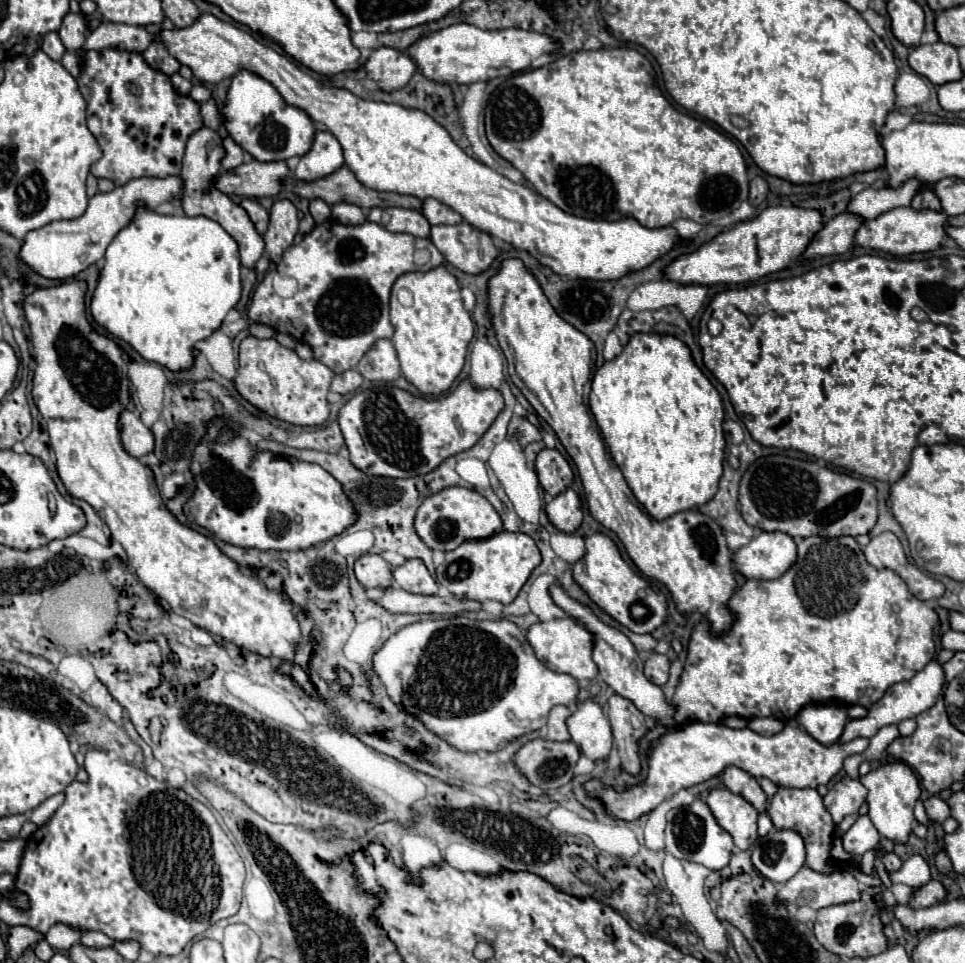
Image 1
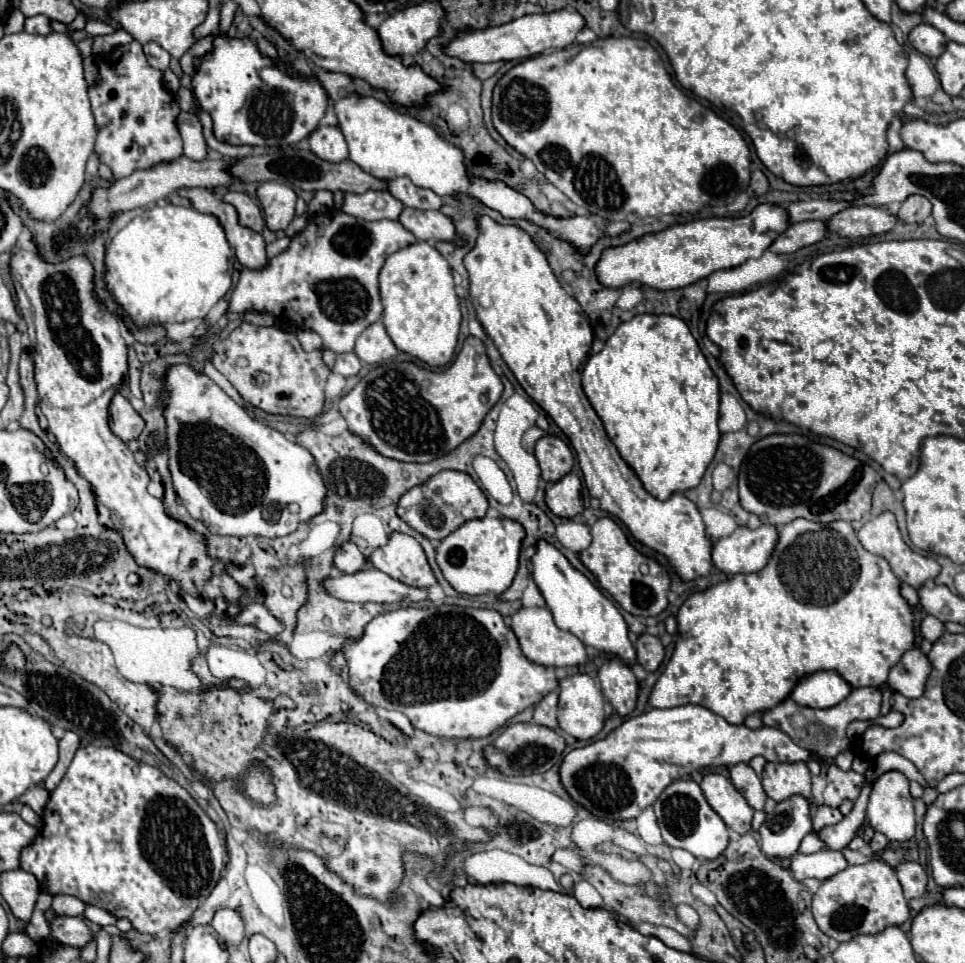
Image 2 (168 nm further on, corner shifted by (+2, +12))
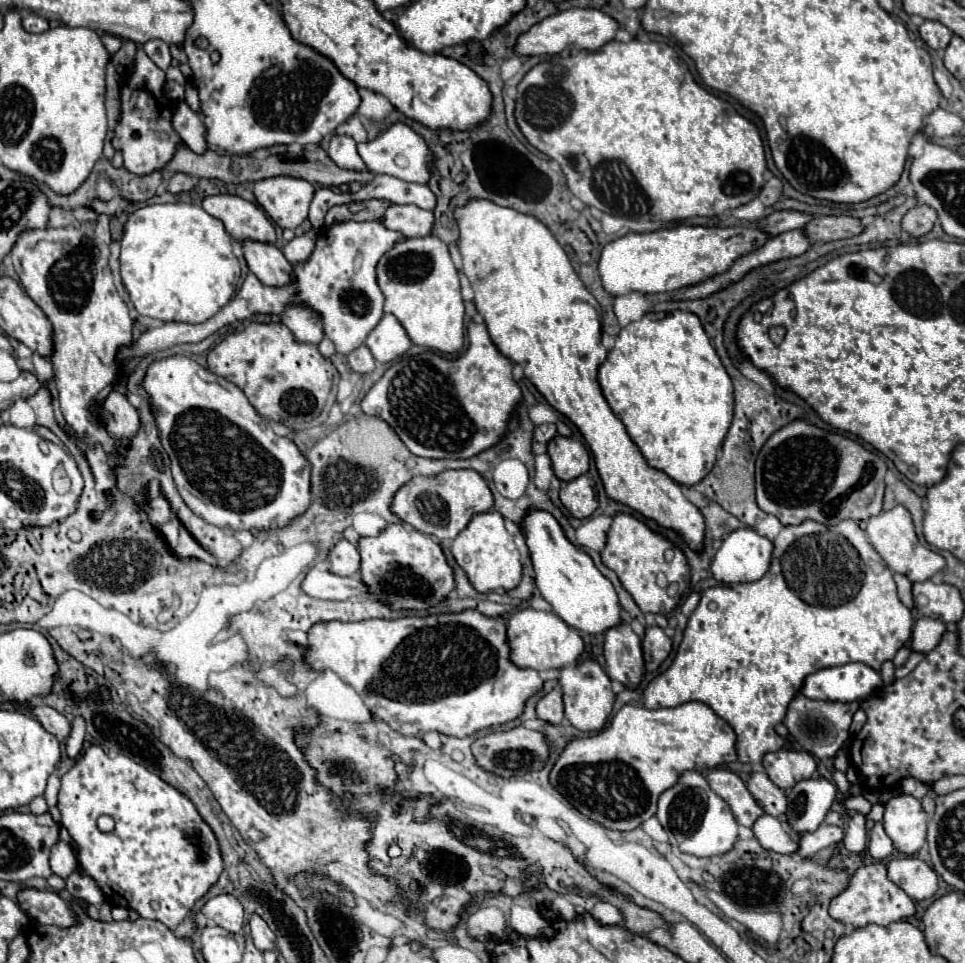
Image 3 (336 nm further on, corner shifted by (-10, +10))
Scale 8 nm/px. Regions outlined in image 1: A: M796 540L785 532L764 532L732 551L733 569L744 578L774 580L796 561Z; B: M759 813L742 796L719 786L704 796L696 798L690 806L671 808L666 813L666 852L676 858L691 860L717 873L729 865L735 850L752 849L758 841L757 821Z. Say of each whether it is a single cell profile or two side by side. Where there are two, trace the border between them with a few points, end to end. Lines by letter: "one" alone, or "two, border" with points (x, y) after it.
A: one
B: two, border (704, 798), (715, 821), (731, 837), (736, 849)

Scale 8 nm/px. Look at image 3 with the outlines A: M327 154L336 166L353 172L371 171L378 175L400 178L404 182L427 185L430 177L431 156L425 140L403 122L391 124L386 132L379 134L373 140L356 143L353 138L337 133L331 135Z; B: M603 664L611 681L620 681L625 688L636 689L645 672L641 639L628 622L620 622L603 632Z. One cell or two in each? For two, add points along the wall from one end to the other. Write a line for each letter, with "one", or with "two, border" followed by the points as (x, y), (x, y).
A: two, border (357, 143), (357, 152), (367, 170)
B: one

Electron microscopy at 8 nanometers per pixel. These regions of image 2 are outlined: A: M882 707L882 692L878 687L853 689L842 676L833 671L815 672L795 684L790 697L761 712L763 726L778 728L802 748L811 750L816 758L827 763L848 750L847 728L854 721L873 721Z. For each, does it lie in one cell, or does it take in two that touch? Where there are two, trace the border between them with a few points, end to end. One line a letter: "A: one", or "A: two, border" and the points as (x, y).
A: two, border (853, 689), (834, 706), (825, 709), (799, 705), (791, 697), (788, 697)

